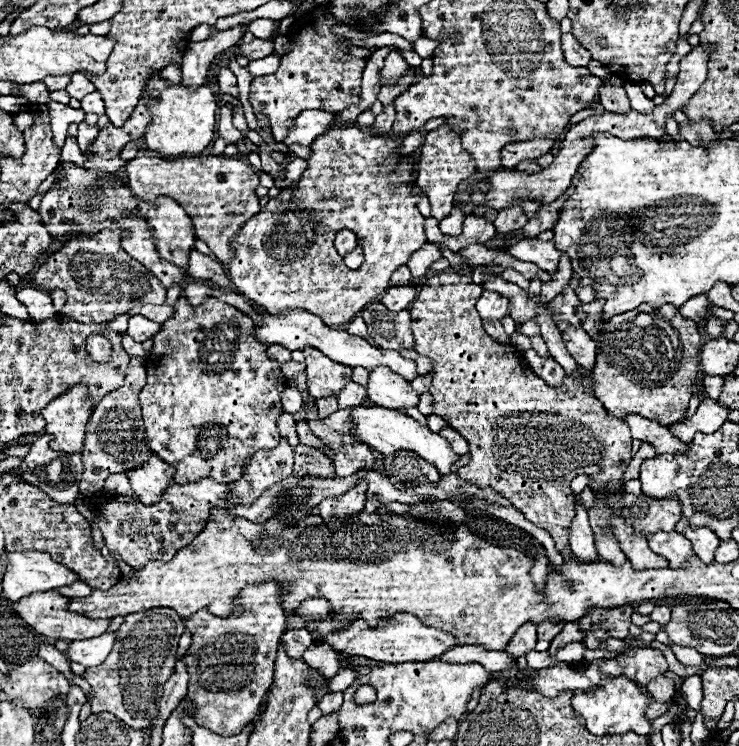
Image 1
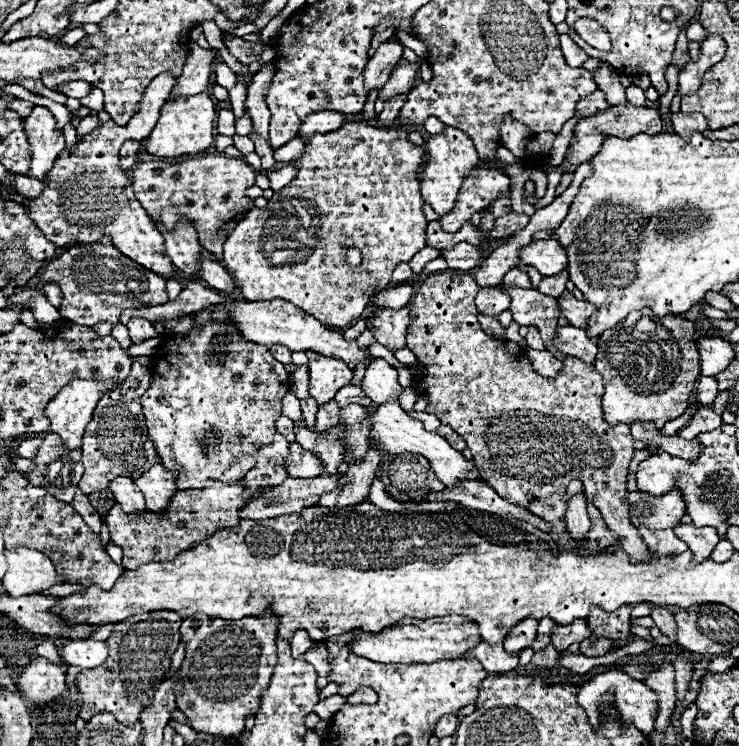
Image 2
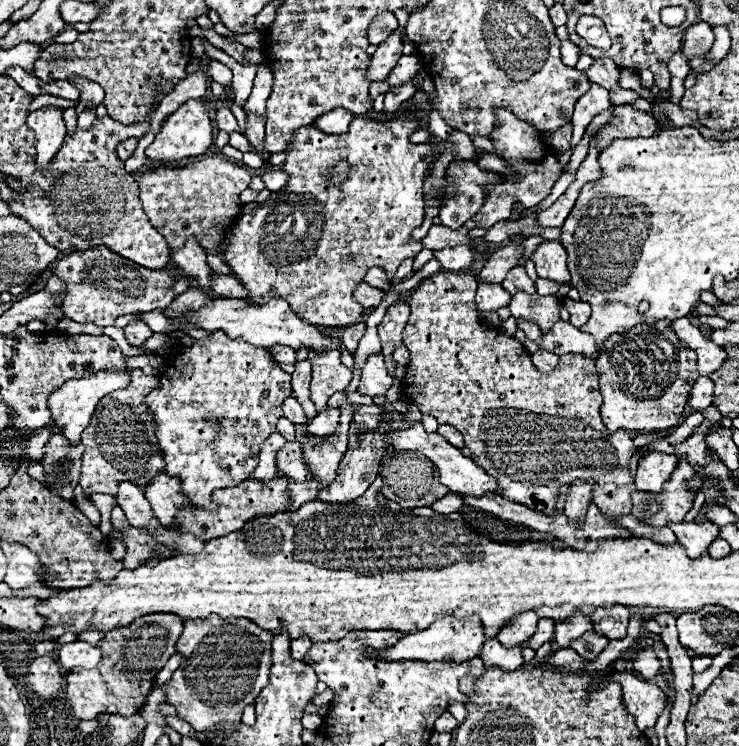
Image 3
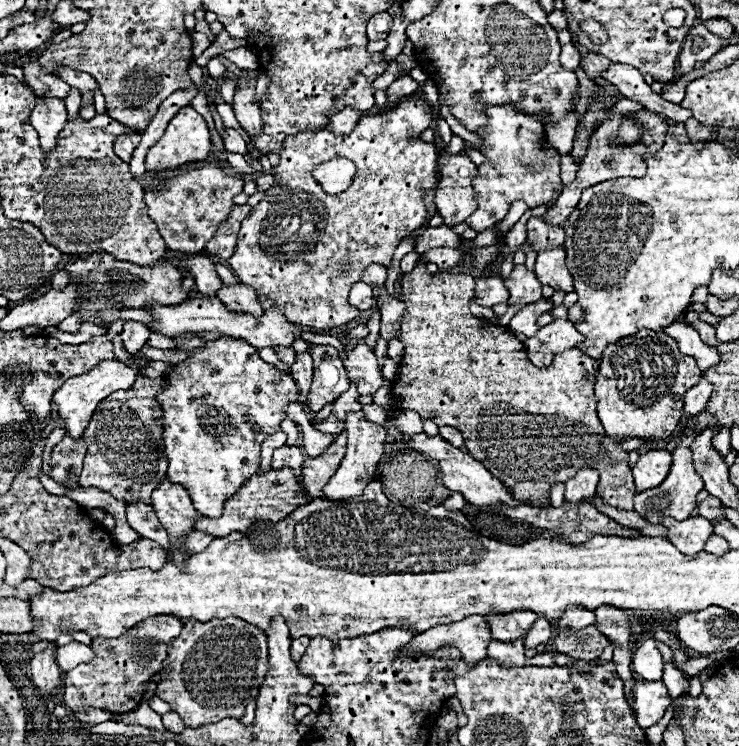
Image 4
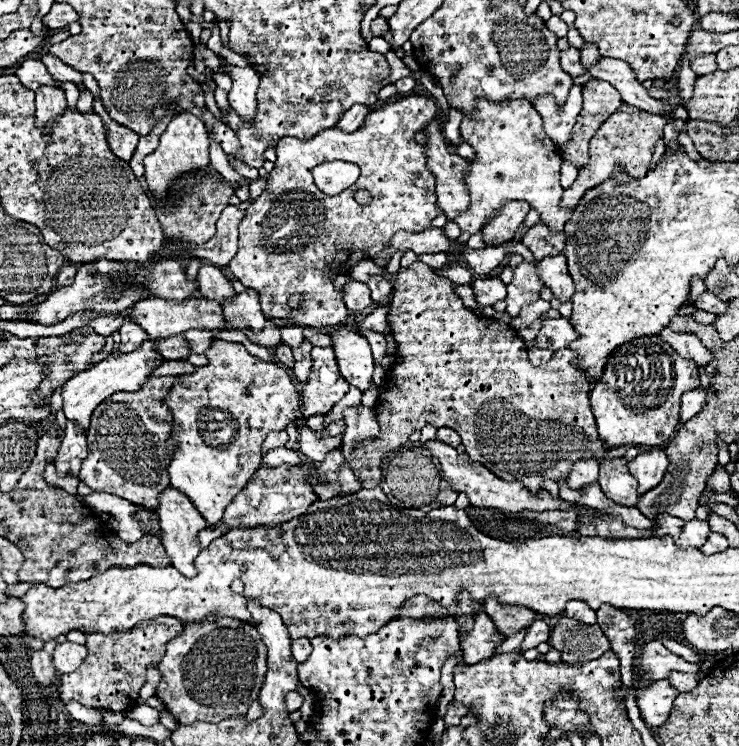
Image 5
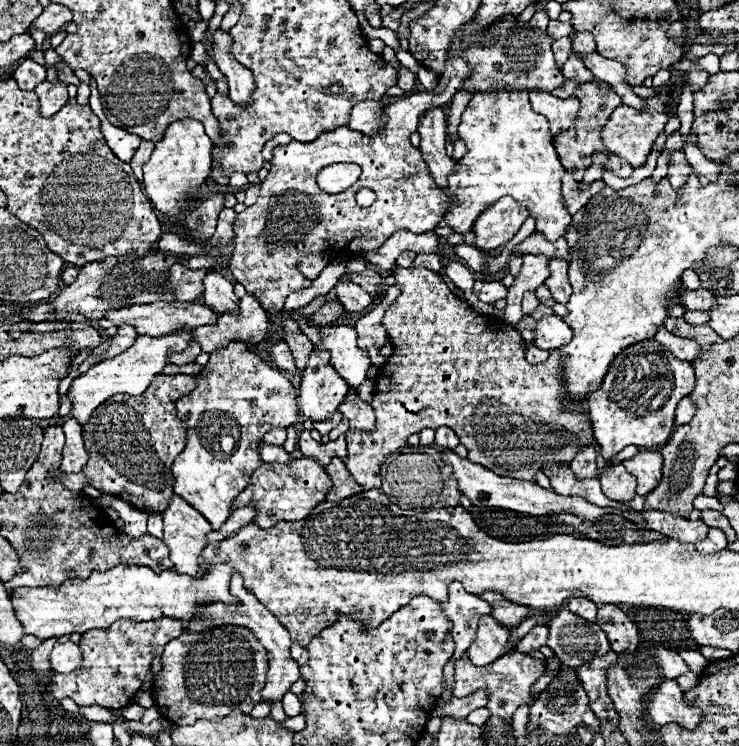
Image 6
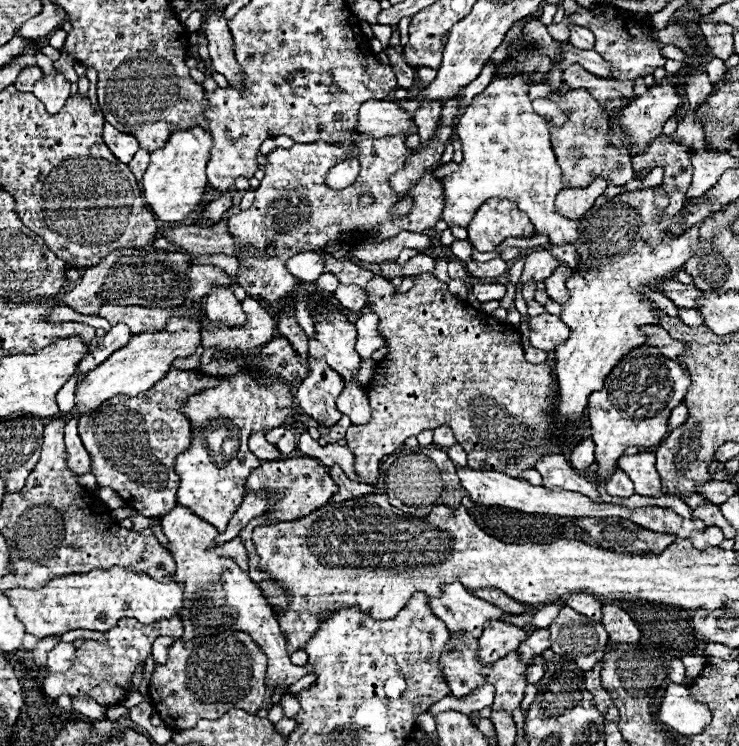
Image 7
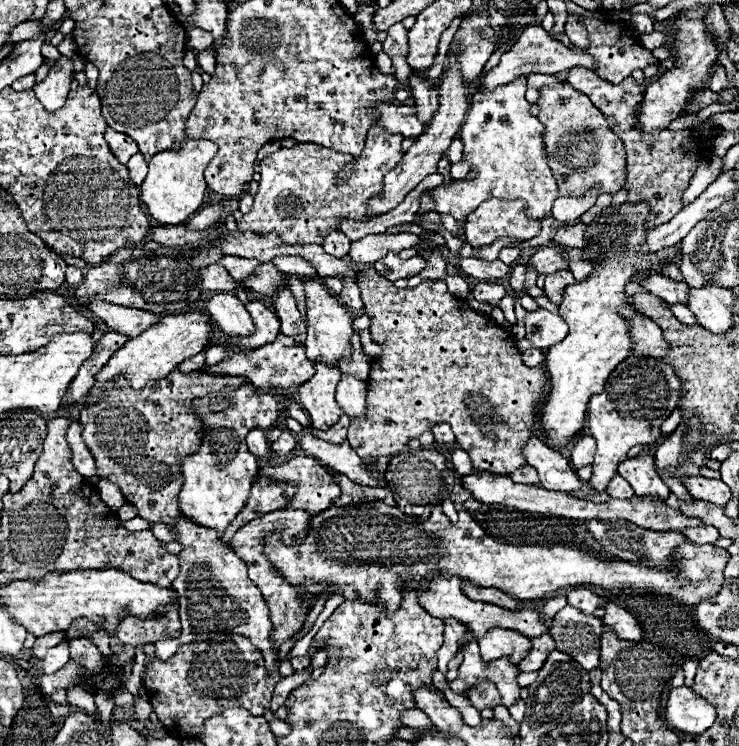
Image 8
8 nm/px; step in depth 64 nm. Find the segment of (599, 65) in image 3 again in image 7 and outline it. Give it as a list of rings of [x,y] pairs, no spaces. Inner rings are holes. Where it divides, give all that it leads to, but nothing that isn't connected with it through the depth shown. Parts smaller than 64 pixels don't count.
[[[568,24],[570,28],[570,40],[568,44],[580,48],[580,50],[592,50],[594,48],[594,34],[587,28],[576,26],[576,24]]]

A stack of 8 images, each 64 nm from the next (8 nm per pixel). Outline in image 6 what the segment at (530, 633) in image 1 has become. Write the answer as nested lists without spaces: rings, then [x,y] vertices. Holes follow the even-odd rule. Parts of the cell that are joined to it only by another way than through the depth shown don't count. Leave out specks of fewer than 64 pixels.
[[[494,590],[482,592],[480,596],[492,606],[492,616],[502,624],[508,624],[510,628],[516,628],[530,614],[530,610],[524,608],[522,604],[512,604],[510,600],[498,600],[498,592]]]

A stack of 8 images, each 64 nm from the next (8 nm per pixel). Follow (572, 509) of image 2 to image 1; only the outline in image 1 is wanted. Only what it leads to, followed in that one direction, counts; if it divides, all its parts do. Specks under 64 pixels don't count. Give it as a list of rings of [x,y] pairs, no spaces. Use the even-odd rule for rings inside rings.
[[[576,500],[576,510],[574,510],[572,524],[570,524],[570,550],[578,560],[600,560],[596,546],[594,546],[590,520],[580,500]]]

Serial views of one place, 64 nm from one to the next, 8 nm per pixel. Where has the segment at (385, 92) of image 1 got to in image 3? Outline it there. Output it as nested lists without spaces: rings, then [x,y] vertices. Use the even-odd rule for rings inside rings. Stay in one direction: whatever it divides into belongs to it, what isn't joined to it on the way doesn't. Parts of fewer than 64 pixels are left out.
[[[412,54],[412,56],[402,56],[402,58],[398,60],[398,64],[396,64],[396,68],[390,72],[388,82],[390,82],[390,86],[398,86],[398,84],[402,84],[402,82],[412,80],[418,70],[422,70],[422,64],[420,64],[420,58],[418,58],[416,54]]]

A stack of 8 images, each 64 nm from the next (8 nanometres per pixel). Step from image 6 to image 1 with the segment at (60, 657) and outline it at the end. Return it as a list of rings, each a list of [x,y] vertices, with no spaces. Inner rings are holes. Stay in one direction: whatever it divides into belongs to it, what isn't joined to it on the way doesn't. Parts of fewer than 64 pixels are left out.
[[[102,634],[88,640],[74,640],[68,644],[66,658],[86,668],[94,668],[106,660],[106,656],[112,650],[112,644],[114,644],[114,634]]]

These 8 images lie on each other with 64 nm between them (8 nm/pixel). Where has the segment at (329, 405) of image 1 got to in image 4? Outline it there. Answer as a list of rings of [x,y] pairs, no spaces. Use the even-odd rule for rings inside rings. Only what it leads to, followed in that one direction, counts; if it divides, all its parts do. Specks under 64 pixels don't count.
[[[328,416],[322,424],[316,424],[316,428],[324,434],[340,434],[344,430],[344,422],[338,420],[336,416]]]

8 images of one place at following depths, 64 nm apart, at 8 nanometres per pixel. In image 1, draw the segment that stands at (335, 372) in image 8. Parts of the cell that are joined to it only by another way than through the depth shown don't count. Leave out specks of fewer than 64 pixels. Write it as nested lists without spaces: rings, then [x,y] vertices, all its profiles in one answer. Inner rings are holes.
[[[304,348],[306,356],[306,374],[308,374],[308,392],[312,398],[336,396],[352,378],[352,368],[328,360],[316,348]]]

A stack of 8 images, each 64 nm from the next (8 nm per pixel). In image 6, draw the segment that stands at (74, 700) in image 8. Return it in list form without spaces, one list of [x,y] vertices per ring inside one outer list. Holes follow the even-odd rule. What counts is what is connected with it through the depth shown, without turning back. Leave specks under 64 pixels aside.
[[[80,706],[80,712],[86,720],[92,720],[92,722],[120,722],[122,716],[112,716],[108,708],[102,708],[102,706]]]

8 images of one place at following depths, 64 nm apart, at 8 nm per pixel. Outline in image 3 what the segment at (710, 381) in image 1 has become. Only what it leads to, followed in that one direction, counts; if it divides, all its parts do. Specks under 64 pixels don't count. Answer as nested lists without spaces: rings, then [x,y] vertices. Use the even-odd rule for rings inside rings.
[[[700,376],[700,380],[696,380],[696,384],[688,396],[690,412],[702,412],[704,408],[708,408],[712,404],[712,392],[714,392],[714,384],[710,382],[710,378]]]

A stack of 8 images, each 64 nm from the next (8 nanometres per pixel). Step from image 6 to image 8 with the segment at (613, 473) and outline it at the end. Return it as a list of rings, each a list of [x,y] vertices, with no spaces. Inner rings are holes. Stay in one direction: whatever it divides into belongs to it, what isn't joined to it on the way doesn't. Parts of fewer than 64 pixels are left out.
[[[614,476],[606,488],[606,494],[608,496],[634,496],[634,490],[632,486],[622,478],[622,476]]]

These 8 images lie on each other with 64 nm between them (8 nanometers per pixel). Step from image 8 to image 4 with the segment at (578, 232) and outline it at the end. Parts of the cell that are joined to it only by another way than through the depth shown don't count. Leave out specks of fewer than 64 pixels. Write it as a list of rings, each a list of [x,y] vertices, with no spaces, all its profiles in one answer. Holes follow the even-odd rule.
[[[514,104],[486,106],[484,114],[488,116],[488,124],[474,130],[482,140],[476,148],[486,156],[486,162],[478,166],[478,174],[472,180],[478,208],[464,220],[476,232],[484,232],[500,222],[514,200],[524,200],[530,208],[552,208],[560,188],[560,154],[546,140],[540,120],[516,110]]]

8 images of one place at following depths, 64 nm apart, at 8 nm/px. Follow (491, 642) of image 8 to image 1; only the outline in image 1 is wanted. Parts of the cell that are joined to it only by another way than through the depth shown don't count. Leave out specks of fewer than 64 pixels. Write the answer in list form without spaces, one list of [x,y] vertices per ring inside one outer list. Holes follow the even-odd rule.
[[[396,614],[388,620],[382,620],[378,628],[368,628],[364,620],[354,620],[346,630],[336,634],[326,634],[318,638],[320,642],[330,644],[334,650],[350,654],[350,656],[364,656],[376,662],[388,662],[388,664],[402,664],[402,662],[432,662],[434,658],[446,654],[448,650],[460,646],[454,638],[454,634],[444,632],[434,626],[422,624],[416,616],[410,614]]]

